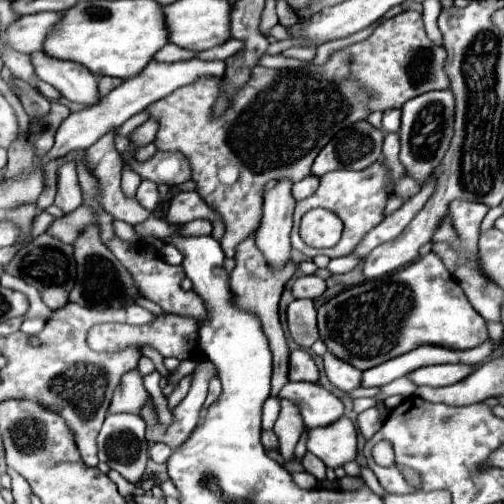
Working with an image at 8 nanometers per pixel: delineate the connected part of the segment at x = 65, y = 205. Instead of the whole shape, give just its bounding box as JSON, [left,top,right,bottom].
[55,161,81,213]

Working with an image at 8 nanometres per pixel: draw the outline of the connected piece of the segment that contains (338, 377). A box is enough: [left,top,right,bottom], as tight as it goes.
[325,353,361,391]

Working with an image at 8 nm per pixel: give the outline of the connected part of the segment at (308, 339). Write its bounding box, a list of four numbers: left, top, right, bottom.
[287,299,317,349]

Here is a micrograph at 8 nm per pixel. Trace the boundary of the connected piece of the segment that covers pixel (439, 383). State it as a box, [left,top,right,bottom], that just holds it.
[409,363,473,387]

